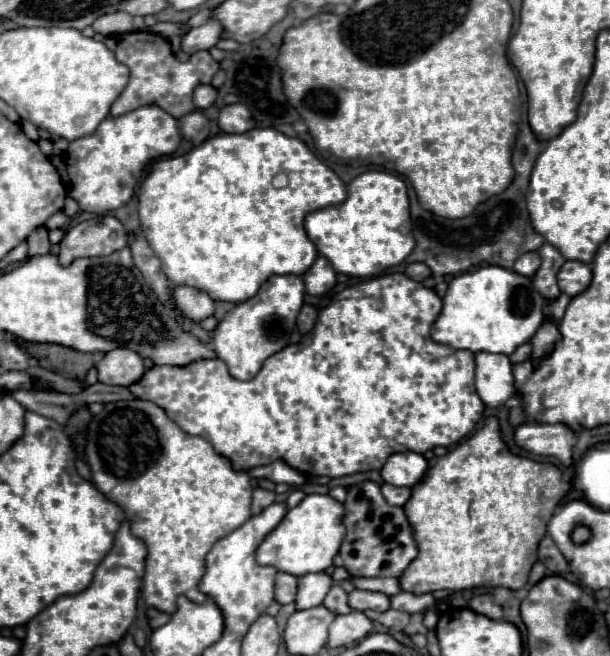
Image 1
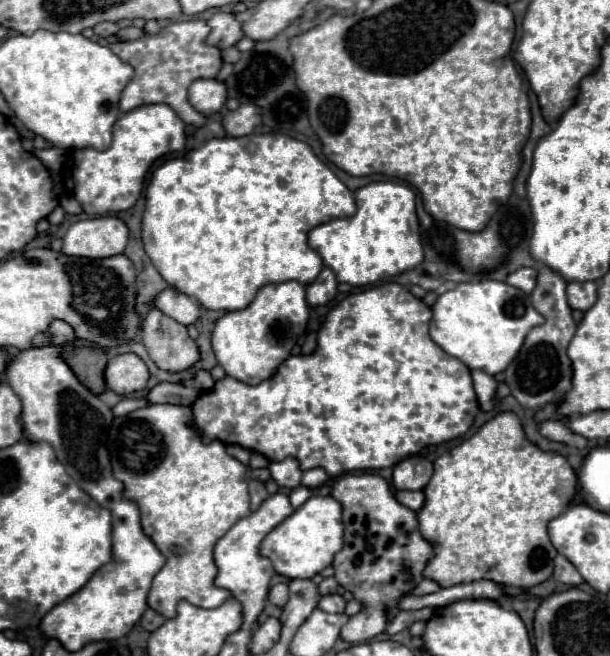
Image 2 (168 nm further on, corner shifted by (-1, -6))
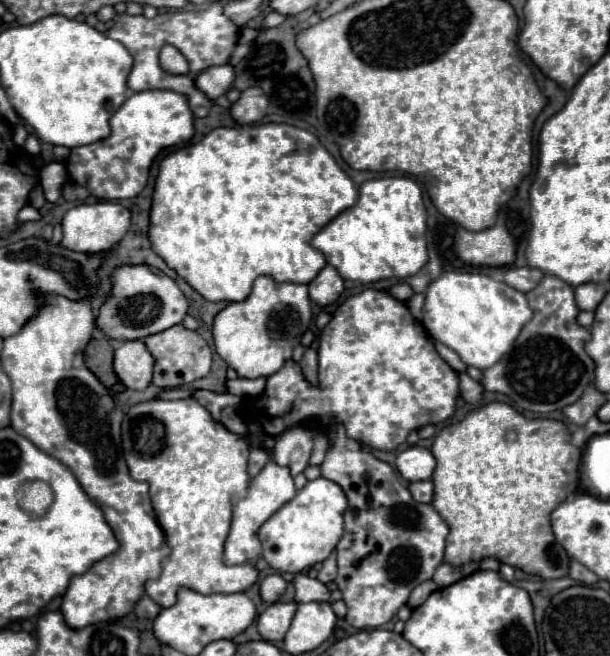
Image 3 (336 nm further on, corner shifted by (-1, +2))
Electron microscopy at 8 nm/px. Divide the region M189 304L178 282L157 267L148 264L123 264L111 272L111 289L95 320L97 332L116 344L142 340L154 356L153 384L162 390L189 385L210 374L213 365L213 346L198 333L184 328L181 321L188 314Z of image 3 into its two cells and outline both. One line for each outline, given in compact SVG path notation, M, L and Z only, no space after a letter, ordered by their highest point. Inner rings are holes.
M123 264L111 272L111 289L95 320L97 332L116 344L143 340L163 332L188 314L189 304L178 282L148 264Z
M176 324L163 332L158 332L142 340L154 356L153 384L162 390L189 385L194 380L210 374L213 365L213 346L198 333Z

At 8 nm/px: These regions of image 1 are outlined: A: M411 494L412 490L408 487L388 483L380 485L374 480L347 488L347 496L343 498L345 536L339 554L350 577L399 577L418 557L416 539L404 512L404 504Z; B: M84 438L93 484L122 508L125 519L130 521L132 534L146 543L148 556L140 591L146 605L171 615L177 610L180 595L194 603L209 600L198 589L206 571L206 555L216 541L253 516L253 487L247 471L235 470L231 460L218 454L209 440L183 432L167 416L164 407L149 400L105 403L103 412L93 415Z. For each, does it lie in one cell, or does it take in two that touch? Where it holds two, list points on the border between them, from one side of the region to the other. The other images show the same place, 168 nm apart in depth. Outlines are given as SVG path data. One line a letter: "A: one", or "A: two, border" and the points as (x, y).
A: two, border (381, 485), (380, 490), (383, 498), (392, 505), (403, 507)
B: one

